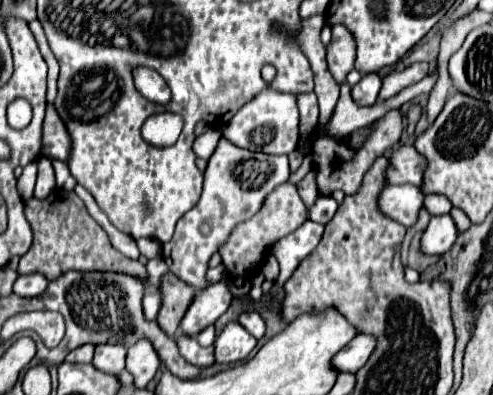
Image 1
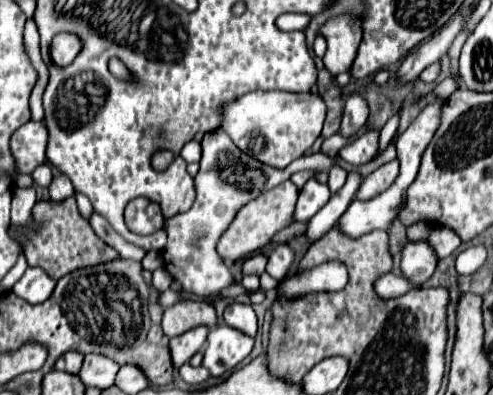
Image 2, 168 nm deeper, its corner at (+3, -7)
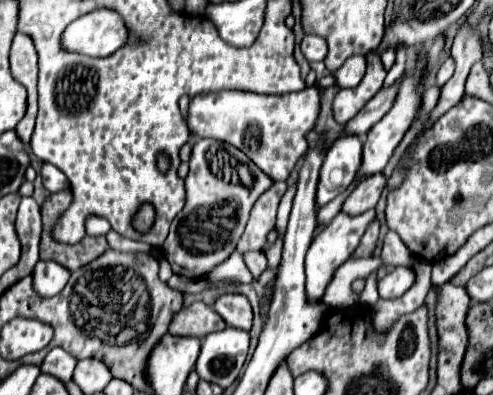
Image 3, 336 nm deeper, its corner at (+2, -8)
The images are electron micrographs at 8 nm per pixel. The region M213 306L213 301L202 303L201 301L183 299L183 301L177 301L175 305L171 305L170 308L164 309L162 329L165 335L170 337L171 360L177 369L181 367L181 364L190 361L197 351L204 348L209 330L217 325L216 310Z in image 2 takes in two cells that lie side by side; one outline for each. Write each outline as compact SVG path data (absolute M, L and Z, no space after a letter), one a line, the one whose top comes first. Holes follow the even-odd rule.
M191 299L177 301L175 305L164 309L163 332L167 337L174 338L199 325L205 325L210 329L214 328L217 325L217 318L213 306L213 301L209 303Z
M199 325L182 333L182 335L170 338L169 348L171 360L173 360L174 366L177 369L181 367L181 364L190 361L191 357L197 351L204 348L209 330L210 328L207 328L207 326Z

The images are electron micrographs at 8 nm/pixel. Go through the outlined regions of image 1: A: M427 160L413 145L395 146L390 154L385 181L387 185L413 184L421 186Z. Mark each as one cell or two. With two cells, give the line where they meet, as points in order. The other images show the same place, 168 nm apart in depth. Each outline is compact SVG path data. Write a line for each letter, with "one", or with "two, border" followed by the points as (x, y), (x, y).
A: one

